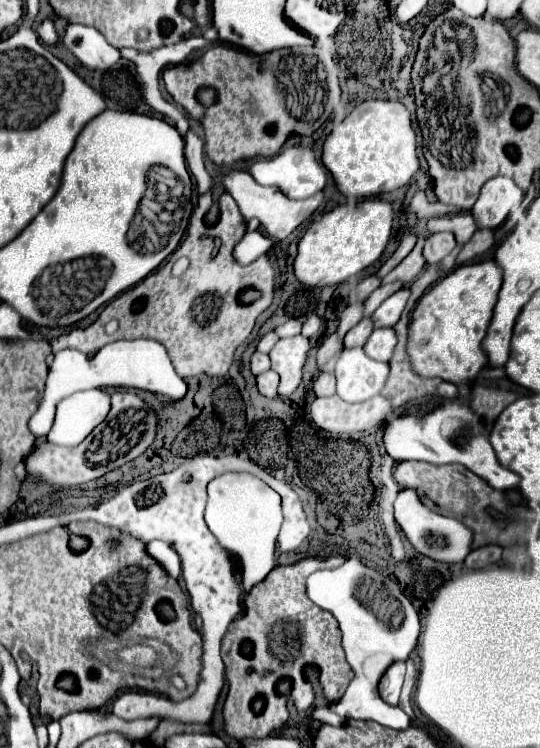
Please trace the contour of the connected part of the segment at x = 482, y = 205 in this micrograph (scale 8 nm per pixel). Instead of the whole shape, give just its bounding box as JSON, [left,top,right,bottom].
[470,176,524,230]

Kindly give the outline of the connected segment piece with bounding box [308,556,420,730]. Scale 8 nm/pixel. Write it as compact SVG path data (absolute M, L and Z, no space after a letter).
M354 556L354 558L348 558L340 568L314 572L308 578L308 598L314 604L318 604L320 608L326 608L328 612L332 612L334 618L338 620L340 630L344 634L342 646L344 646L344 652L346 652L346 660L348 660L350 668L354 670L354 680L350 682L348 690L344 692L344 696L340 700L332 702L330 708L346 720L374 720L374 722L378 722L378 724L382 724L386 728L392 728L392 730L406 730L410 726L410 718L398 706L386 704L380 698L380 694L378 694L378 682L380 682L382 674L388 670L388 666L392 662L408 660L410 652L418 644L418 634L420 634L420 618L418 618L418 612L414 610L412 602L404 596L404 592L400 590L398 582L396 580L390 580L388 576L382 576L374 568L368 568L366 564L362 564Z

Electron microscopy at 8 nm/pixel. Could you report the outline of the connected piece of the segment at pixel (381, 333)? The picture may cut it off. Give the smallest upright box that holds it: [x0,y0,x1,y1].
[364,328,396,362]

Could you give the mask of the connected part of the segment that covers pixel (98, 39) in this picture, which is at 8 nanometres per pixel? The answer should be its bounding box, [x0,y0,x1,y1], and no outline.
[62,22,120,70]

